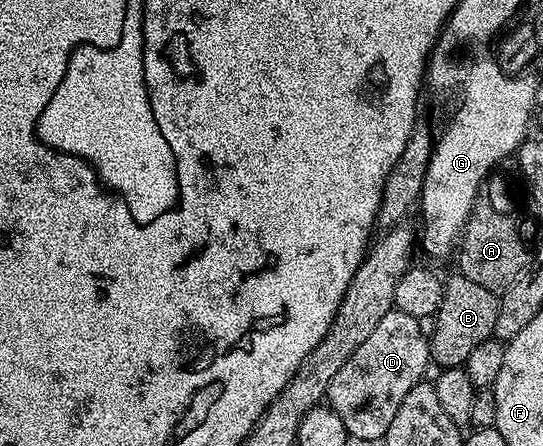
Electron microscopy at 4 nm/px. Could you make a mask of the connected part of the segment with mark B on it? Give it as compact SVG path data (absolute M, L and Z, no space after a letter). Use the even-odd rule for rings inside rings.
M462 274L447 276L443 286L441 306L433 317L435 329L429 332L431 360L439 363L440 369L457 368L466 365L469 353L481 342L492 339L495 335L499 296L485 290L485 286L477 286L477 282L469 282Z

